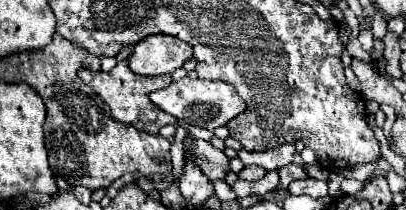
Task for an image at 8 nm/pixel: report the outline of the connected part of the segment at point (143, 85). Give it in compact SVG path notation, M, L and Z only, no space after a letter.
M127 60L123 62L117 62L117 66L111 70L111 72L89 72L89 70L83 70L79 72L81 80L95 92L103 98L103 102L111 108L111 114L115 120L123 122L123 124L129 124L141 132L149 132L149 134L159 134L159 130L167 124L173 124L177 126L177 120L175 116L169 116L167 112L163 112L161 108L157 108L151 100L149 100L149 94L155 92L155 90L161 90L165 86L169 86L173 82L171 74L163 74L163 76L153 76L153 78L145 78L145 76L135 76L129 68L127 68Z

